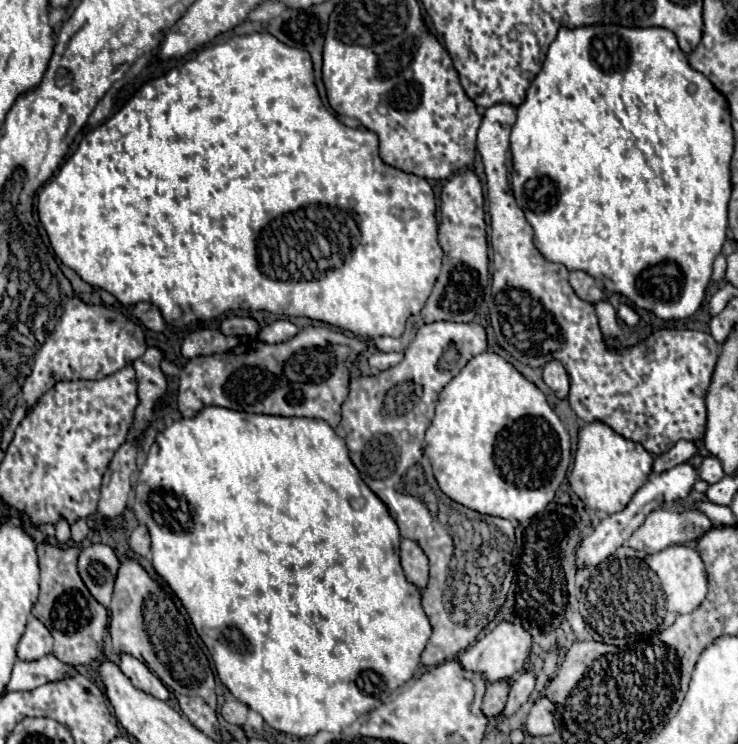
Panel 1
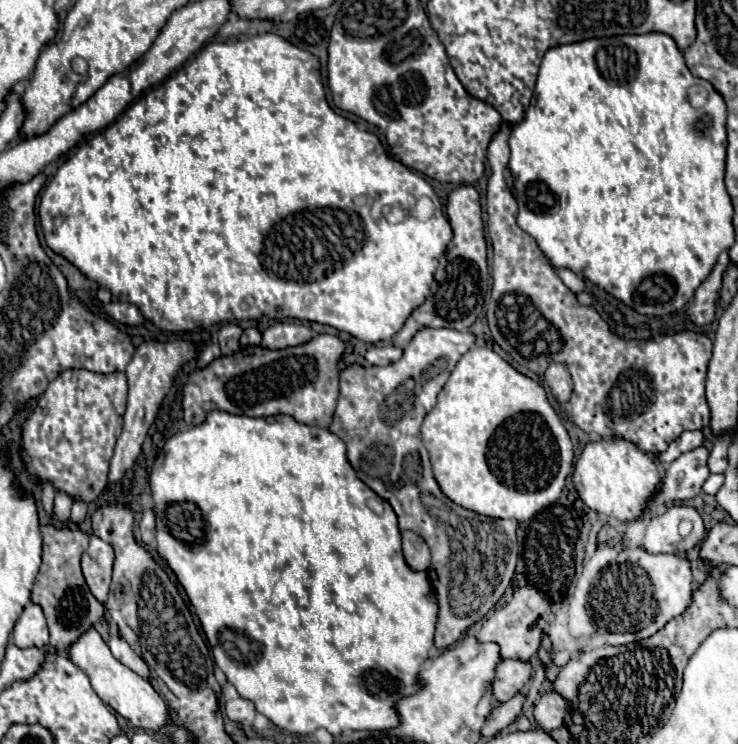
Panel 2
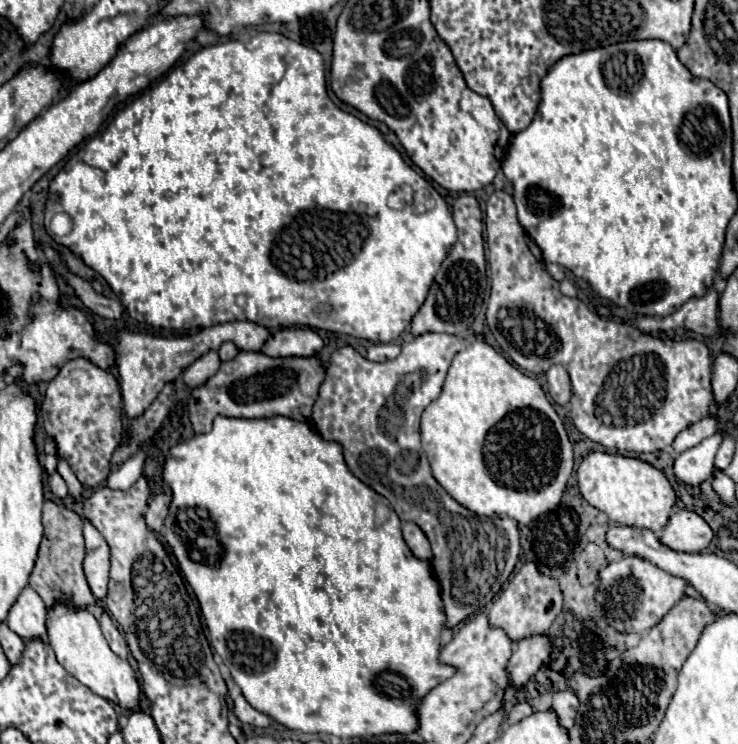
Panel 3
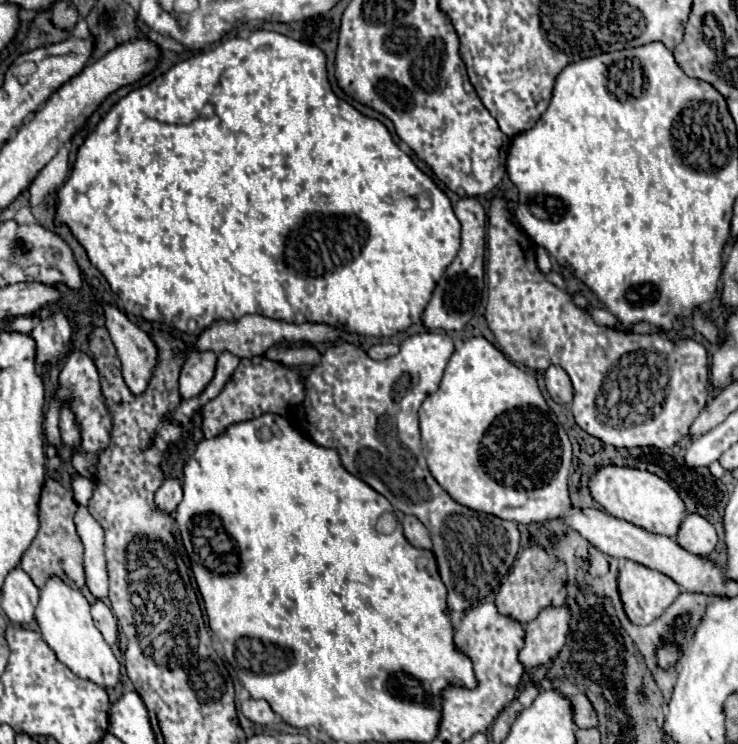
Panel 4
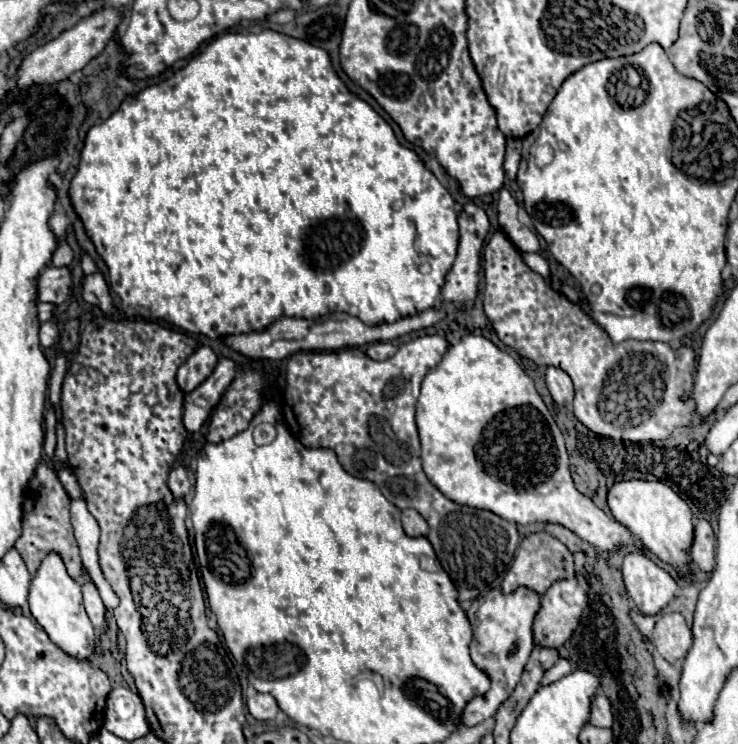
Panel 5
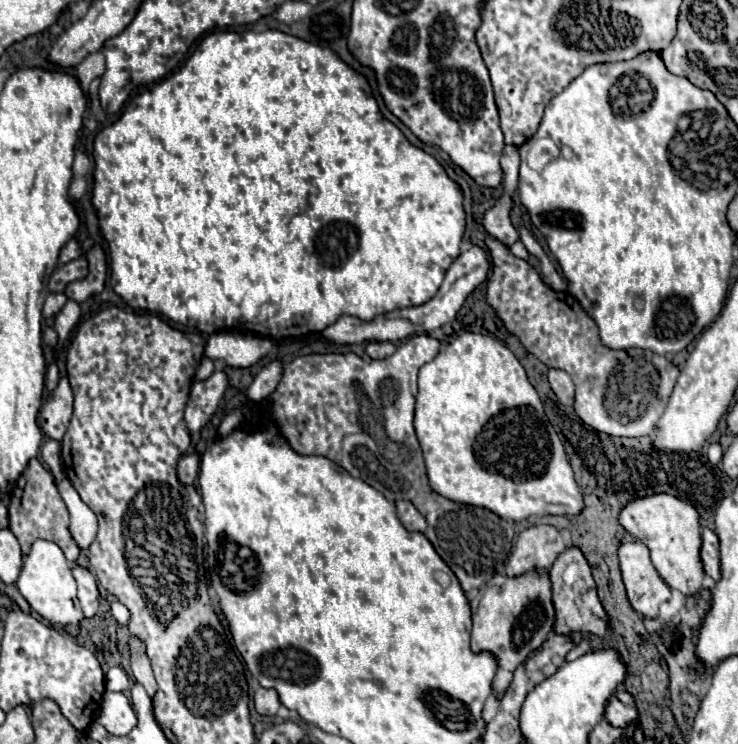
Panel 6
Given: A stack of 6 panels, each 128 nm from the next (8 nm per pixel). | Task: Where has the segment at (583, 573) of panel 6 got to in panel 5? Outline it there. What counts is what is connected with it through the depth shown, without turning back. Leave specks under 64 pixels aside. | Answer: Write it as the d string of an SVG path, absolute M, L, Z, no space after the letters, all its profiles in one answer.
M576 574L572 578L564 578L564 580L556 580L556 584L552 584L548 588L548 592L544 592L542 596L542 608L536 616L536 624L534 624L534 640L540 646L550 646L550 648L560 648L576 630L576 626L580 624L580 616L588 604L588 590L590 584L582 574Z

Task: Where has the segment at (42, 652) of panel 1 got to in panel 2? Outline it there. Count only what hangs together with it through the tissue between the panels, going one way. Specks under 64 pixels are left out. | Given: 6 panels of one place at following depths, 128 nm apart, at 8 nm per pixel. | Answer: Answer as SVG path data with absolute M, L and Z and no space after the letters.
M26 604L24 612L12 628L12 640L20 648L44 648L48 644L48 626L40 604Z

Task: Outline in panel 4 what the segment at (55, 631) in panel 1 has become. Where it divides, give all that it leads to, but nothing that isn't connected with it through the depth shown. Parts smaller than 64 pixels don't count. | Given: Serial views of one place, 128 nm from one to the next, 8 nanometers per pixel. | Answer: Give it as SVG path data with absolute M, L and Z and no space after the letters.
M48 476L44 486L42 486L42 494L38 500L38 520L40 520L40 528L36 538L32 540L30 548L24 552L22 560L20 560L20 568L24 572L28 572L28 576L32 578L32 582L42 588L44 582L52 576L58 574L62 580L66 580L72 588L82 588L84 586L84 566L82 566L82 552L84 546L76 534L76 526L74 526L74 514L76 514L78 504L72 498L72 492L68 488L64 488L54 476Z

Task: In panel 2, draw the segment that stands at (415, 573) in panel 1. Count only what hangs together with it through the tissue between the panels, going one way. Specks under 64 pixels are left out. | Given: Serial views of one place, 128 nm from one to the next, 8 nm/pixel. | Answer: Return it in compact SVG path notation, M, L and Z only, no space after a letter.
M412 530L402 532L402 548L404 558L412 570L428 570L430 566L430 548L422 536Z

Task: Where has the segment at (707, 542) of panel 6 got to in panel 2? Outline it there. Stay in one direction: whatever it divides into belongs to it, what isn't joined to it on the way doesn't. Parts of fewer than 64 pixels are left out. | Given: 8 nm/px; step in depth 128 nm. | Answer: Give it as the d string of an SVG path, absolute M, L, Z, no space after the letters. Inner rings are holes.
M672 506L666 514L656 516L650 520L644 536L644 550L648 552L668 552L668 554L682 554L698 546L706 536L706 528L702 524L700 514L688 506ZM680 522L690 522L692 530L688 536L678 532Z

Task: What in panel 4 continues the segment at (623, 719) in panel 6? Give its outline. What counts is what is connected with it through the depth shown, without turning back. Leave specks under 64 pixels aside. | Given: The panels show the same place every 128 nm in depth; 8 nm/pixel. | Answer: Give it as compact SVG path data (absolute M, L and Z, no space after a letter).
M584 692L572 696L574 700L574 722L580 728L594 728L598 726L598 714L594 710L594 706L590 704L590 700L586 698Z

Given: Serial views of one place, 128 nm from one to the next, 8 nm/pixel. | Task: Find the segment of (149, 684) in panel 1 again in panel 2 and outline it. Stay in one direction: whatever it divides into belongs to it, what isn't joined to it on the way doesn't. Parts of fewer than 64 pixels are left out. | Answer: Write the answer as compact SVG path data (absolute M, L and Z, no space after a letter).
M112 636L108 640L108 646L110 646L110 650L112 650L112 654L114 654L116 660L120 660L124 666L128 666L130 670L134 670L142 678L150 678L150 670L148 670L146 662L128 646L126 640L122 640L120 636Z

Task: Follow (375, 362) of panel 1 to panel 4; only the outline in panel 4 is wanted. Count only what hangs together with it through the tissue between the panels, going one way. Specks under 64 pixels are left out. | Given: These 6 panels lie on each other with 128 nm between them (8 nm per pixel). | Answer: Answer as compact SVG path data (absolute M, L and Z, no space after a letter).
M376 344L368 350L368 356L372 360L386 360L390 356L394 356L398 352L398 346L396 344Z

